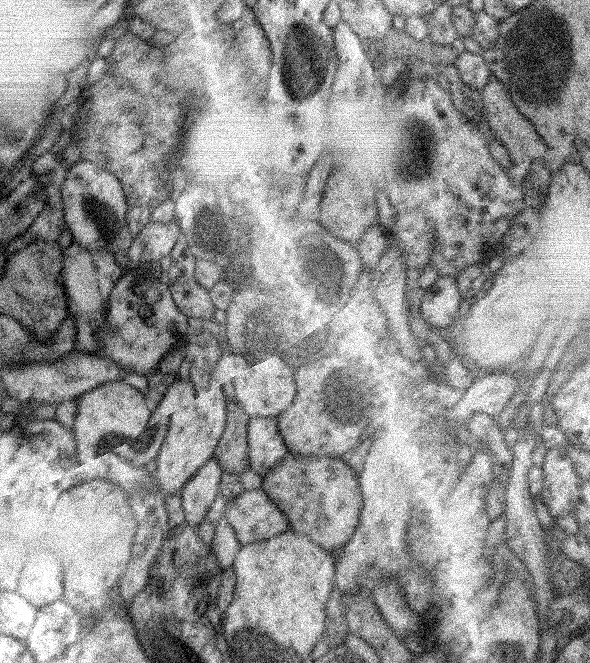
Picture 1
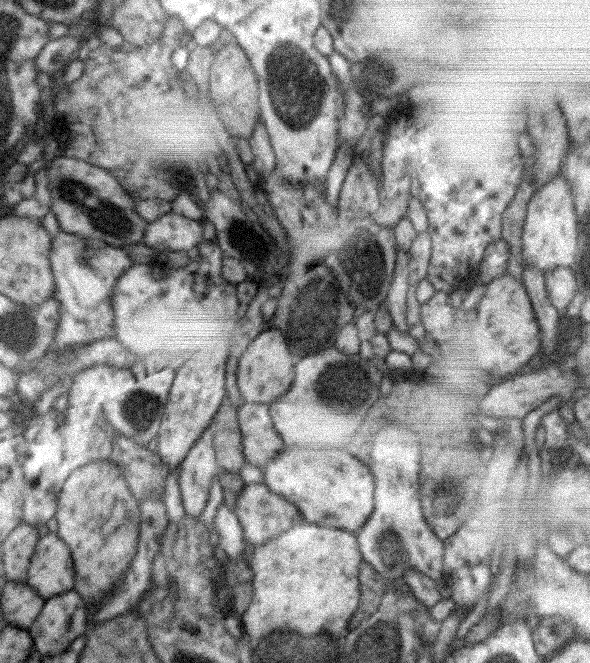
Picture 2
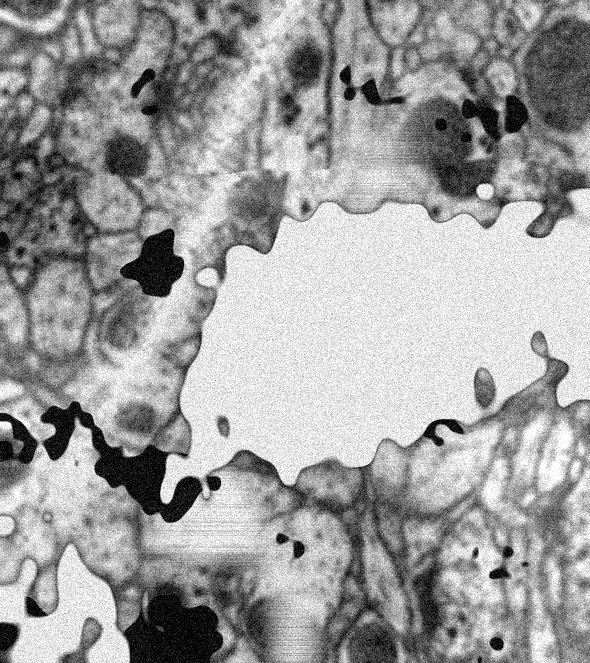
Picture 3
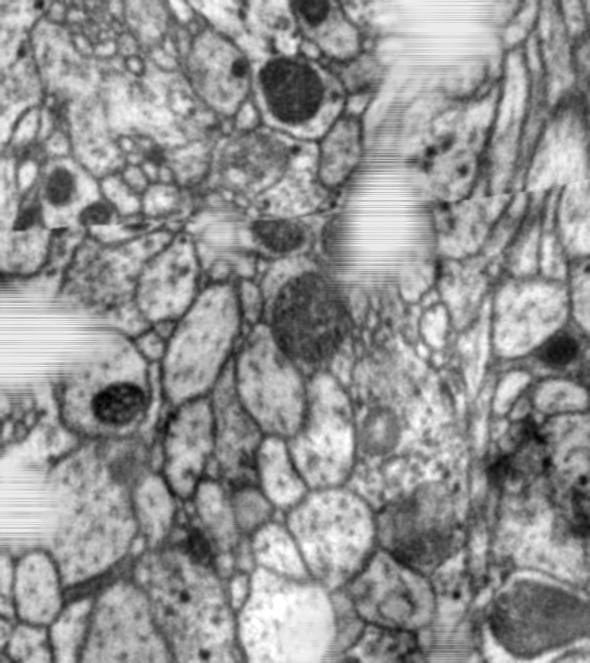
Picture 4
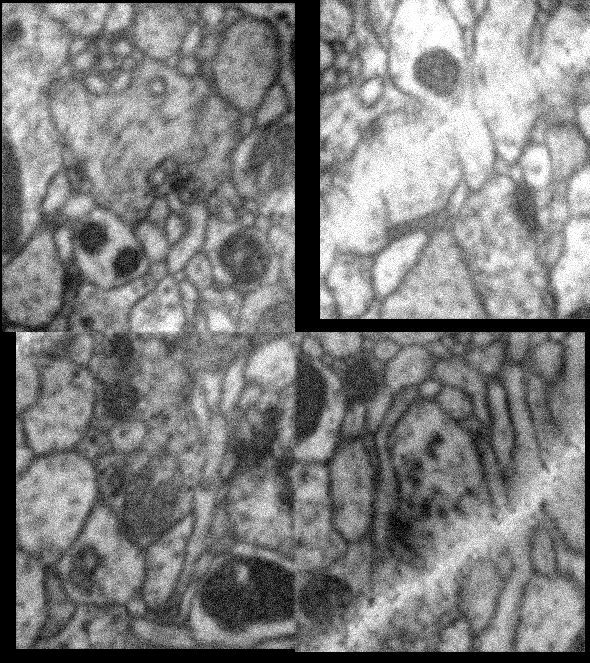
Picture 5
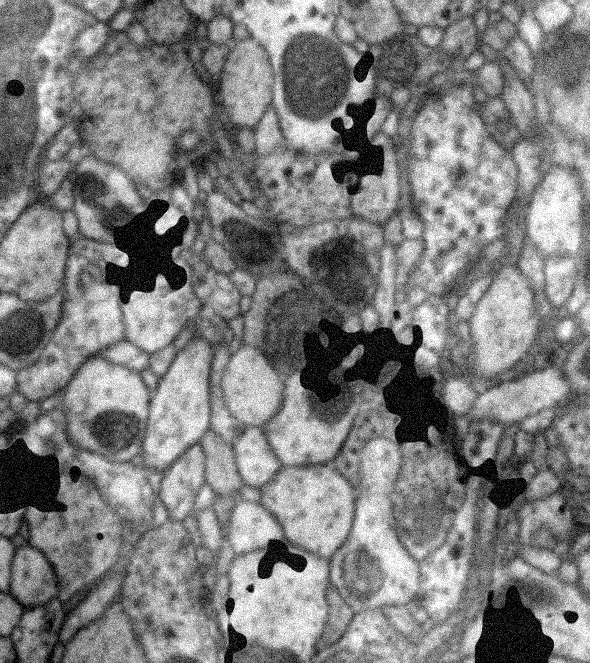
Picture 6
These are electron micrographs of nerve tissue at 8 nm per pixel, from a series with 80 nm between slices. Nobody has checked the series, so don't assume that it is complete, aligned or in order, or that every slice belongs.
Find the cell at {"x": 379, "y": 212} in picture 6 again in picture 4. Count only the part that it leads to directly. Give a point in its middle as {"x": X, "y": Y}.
{"x": 341, "y": 149}

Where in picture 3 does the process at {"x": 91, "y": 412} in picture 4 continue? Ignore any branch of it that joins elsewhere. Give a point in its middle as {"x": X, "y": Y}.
{"x": 141, "y": 387}

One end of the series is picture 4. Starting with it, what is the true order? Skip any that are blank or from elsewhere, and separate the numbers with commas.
4, 5, 6, 2, 1, 3

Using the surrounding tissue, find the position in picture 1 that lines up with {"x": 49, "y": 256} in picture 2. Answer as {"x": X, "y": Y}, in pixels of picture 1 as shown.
{"x": 62, "y": 276}

